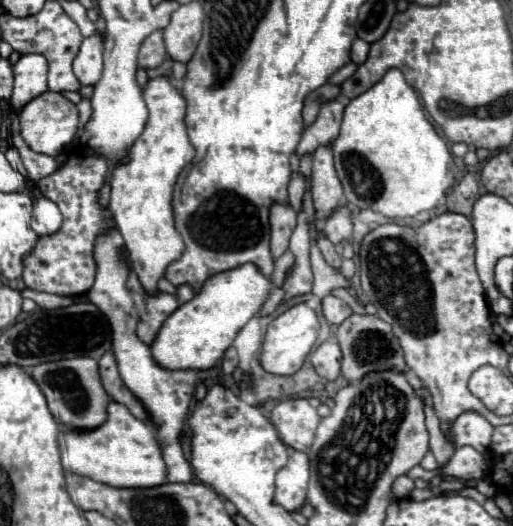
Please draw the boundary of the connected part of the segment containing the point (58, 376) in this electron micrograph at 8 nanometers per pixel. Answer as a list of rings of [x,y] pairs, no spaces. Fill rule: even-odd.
[[[77,356],[69,360],[49,362],[49,366],[39,366],[31,370],[33,380],[37,380],[41,392],[47,398],[49,410],[53,416],[69,430],[91,430],[105,422],[105,408],[109,404],[109,396],[101,386],[97,362],[87,356]]]

